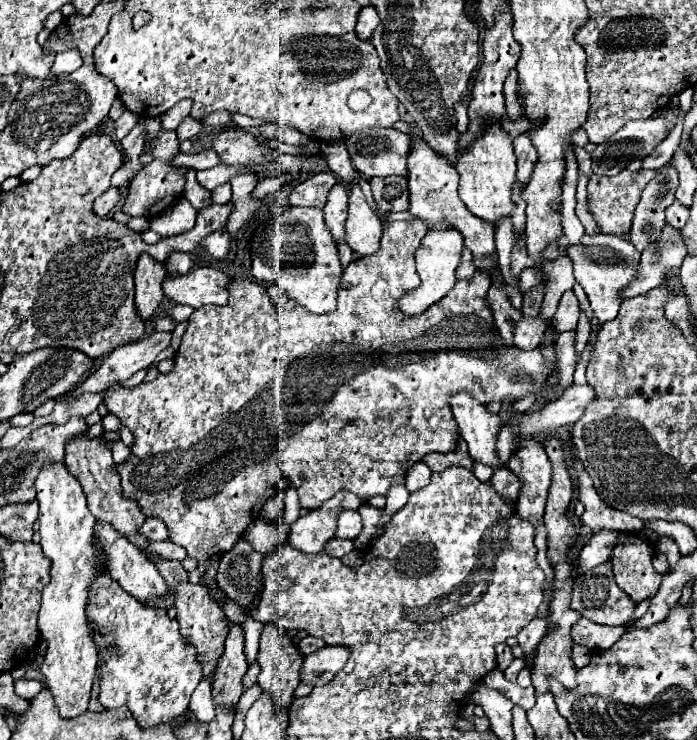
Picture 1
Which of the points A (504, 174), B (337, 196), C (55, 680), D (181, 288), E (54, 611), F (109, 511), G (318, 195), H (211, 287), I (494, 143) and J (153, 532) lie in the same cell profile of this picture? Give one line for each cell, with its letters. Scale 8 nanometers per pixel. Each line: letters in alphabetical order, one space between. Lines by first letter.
A I
B
C E
D H
F
G
J

